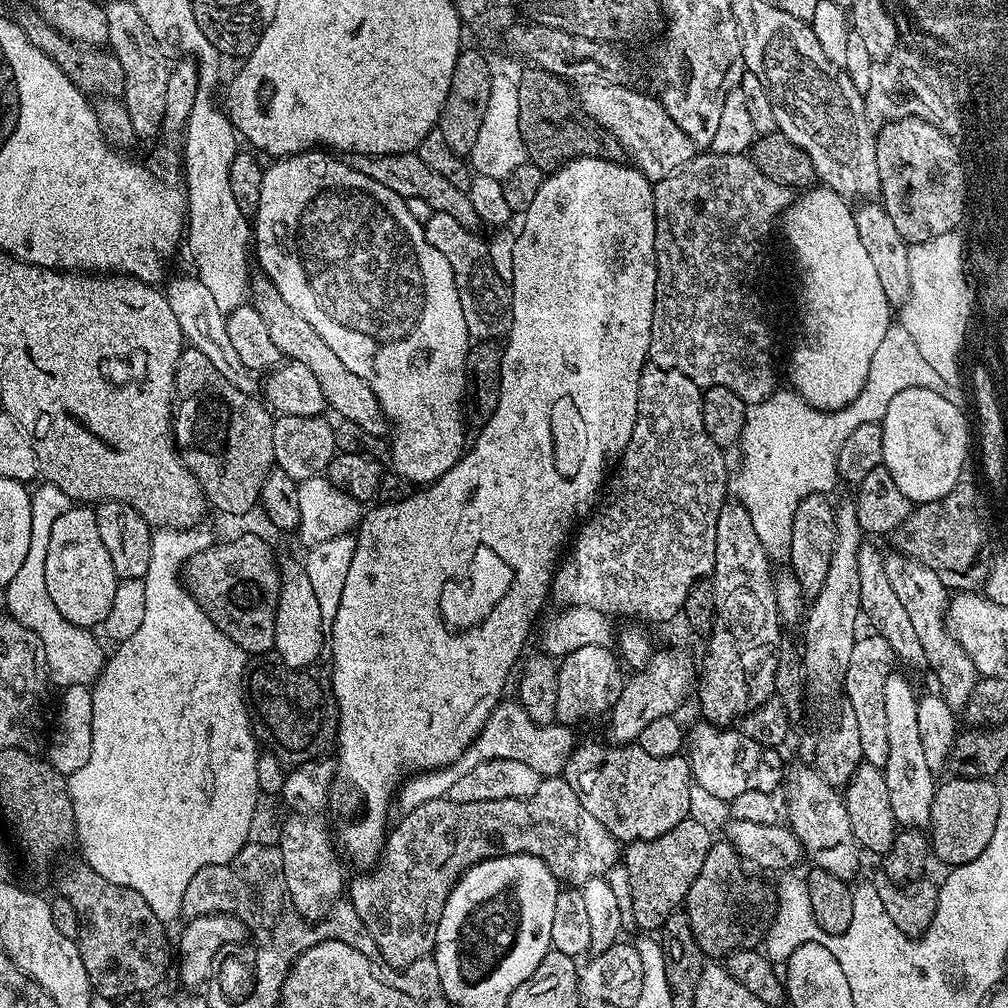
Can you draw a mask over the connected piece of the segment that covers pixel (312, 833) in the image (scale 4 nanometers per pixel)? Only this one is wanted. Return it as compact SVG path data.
M292 814L280 828L278 847L292 905L296 907L296 912L302 919L319 922L327 915L329 908L341 899L345 891L345 861L338 855L333 837L329 833L327 836L323 826L312 816L315 815Z

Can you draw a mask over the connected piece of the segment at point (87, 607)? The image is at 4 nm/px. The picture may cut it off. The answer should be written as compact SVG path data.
M88 506L66 510L66 514L54 522L50 546L46 550L46 588L58 610L62 610L62 616L68 622L74 622L74 626L89 630L103 625L106 614L110 614L110 602L114 602L117 583L110 554L106 554L102 534L98 534L95 511Z

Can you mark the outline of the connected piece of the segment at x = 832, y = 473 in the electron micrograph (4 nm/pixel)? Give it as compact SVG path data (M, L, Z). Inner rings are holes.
M894 322L886 330L882 342L878 342L878 350L874 350L874 359L870 362L870 374L866 378L866 386L862 386L862 394L854 398L852 404L847 404L836 412L823 412L810 406L797 392L777 390L768 399L751 405L746 414L746 422L742 426L742 438L738 445L740 451L740 468L733 471L729 477L729 493L733 499L746 506L746 514L750 514L750 522L754 522L754 530L766 550L768 559L773 562L787 561L790 554L790 530L794 526L794 512L806 498L823 496L831 493L831 488L838 484L836 463L842 445L846 438L858 430L863 424L880 424L886 410L902 390L925 388L941 391L945 387L942 378L922 358L914 338L910 338L906 326Z

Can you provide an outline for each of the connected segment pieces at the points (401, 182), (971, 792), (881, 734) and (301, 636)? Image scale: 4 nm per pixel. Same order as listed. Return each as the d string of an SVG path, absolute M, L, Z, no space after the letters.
M415 151L399 152L398 154L369 154L366 152L345 152L342 159L346 166L358 170L358 174L366 174L366 178L374 178L374 182L382 182L386 190L394 190L394 194L403 196L405 200L410 198L422 198L426 206L430 206L433 212L445 212L450 218L462 222L462 226L475 229L478 224L478 217L474 206L470 206L470 198L467 191L458 186L453 186L442 178L435 170L430 170L426 162Z
M948 778L936 789L932 799L932 823L930 825L930 848L947 866L969 864L986 850L994 836L999 816L1000 788L991 779Z
M875 634L861 635L853 646L850 664L846 669L843 685L843 695L848 695L847 707L854 710L854 718L858 718L858 738L862 738L862 754L867 763L883 768L888 757L888 730L886 728L886 710L884 709L884 683L888 676L893 675L892 663L897 663L897 657L886 640Z
M297 560L279 561L280 565L280 597L278 598L278 610L274 622L274 642L276 643L275 655L282 658L282 662L289 670L296 668L308 668L320 656L320 651L326 648L326 630L322 626L322 613L318 607L318 597L314 595L314 589L310 586L310 574L304 569L303 563Z

